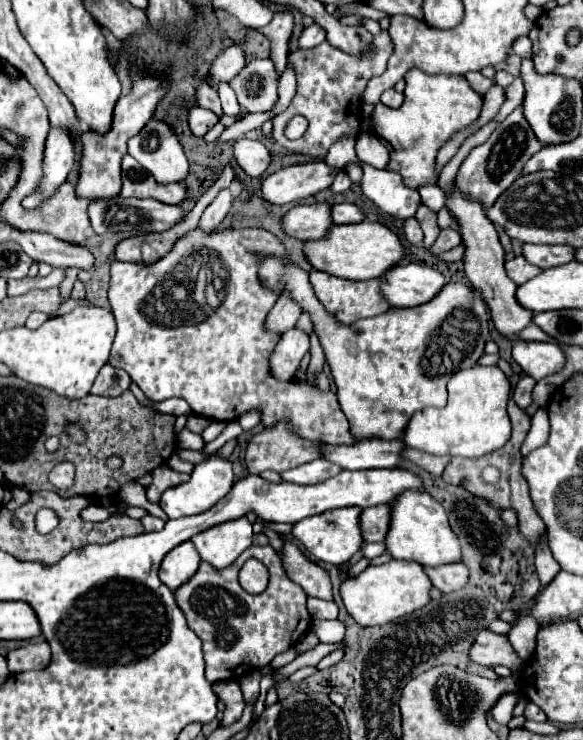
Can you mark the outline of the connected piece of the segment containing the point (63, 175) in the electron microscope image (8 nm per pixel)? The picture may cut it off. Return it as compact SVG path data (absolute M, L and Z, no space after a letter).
M51 128L43 152L43 178L39 182L39 188L27 198L23 198L21 206L25 210L37 210L43 202L47 202L67 180L67 172L71 170L71 160L73 160L71 138L65 132Z

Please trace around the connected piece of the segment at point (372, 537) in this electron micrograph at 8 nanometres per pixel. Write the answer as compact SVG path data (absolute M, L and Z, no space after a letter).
M379 504L379 506L371 506L361 510L359 516L359 528L361 528L361 536L363 542L383 542L385 534L387 534L387 526L389 526L389 506Z

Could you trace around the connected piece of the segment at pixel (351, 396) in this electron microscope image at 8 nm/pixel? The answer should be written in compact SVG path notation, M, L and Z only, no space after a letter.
M259 254L257 258L263 286L291 298L311 316L335 386L339 384L341 410L361 440L395 440L415 412L427 406L445 406L449 378L461 368L475 366L483 354L477 350L477 342L485 344L489 338L487 306L473 288L461 282L445 284L433 300L421 306L391 308L379 316L343 324L323 310L303 268L273 254Z

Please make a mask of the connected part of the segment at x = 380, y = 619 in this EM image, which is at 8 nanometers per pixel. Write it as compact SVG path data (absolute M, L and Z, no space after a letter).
M391 560L381 566L369 566L359 576L349 576L341 582L339 594L349 615L363 626L387 624L403 614L411 614L429 600L431 580L423 572L423 566L417 562Z

